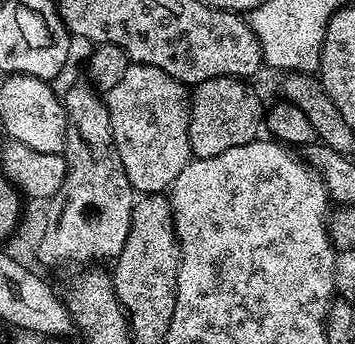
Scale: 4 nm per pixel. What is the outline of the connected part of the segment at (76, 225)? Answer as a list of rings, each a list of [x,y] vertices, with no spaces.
[[[83,81],[83,83],[76,84],[67,95],[64,95],[64,106],[66,108],[66,122],[68,124],[66,128],[66,146],[64,148],[68,173],[62,186],[61,197],[63,204],[60,205],[59,212],[56,213],[54,221],[48,225],[47,232],[44,233],[44,237],[38,243],[36,257],[38,257],[39,265],[37,264],[37,266],[39,268],[78,267],[74,269],[86,269],[91,265],[101,264],[98,263],[101,259],[107,259],[107,261],[117,259],[120,252],[124,249],[124,241],[128,241],[128,229],[132,225],[132,213],[134,212],[134,204],[136,202],[136,192],[134,186],[128,181],[128,173],[124,173],[124,161],[120,161],[120,153],[116,149],[116,137],[112,137],[112,117],[106,108],[105,98],[89,82]]]

